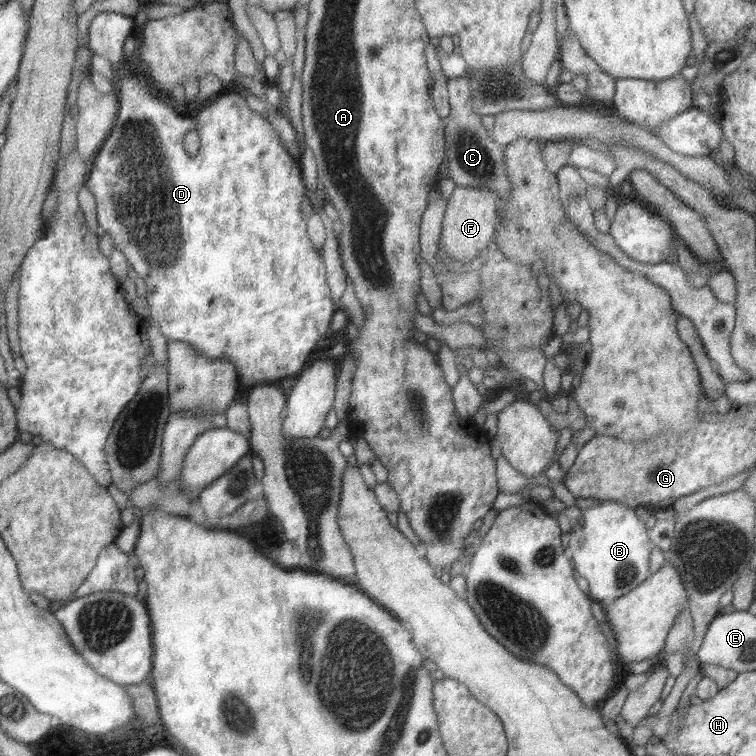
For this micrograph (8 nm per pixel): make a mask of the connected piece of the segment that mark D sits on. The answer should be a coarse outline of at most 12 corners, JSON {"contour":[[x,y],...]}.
{"contour":[[122,83],[87,184],[169,340],[248,386],[341,309],[303,165],[244,91]]}

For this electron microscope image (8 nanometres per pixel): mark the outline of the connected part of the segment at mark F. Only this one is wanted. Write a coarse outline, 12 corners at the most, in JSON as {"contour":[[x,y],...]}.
{"contour":[[458,186],[444,248],[464,264],[495,240],[499,195]]}

